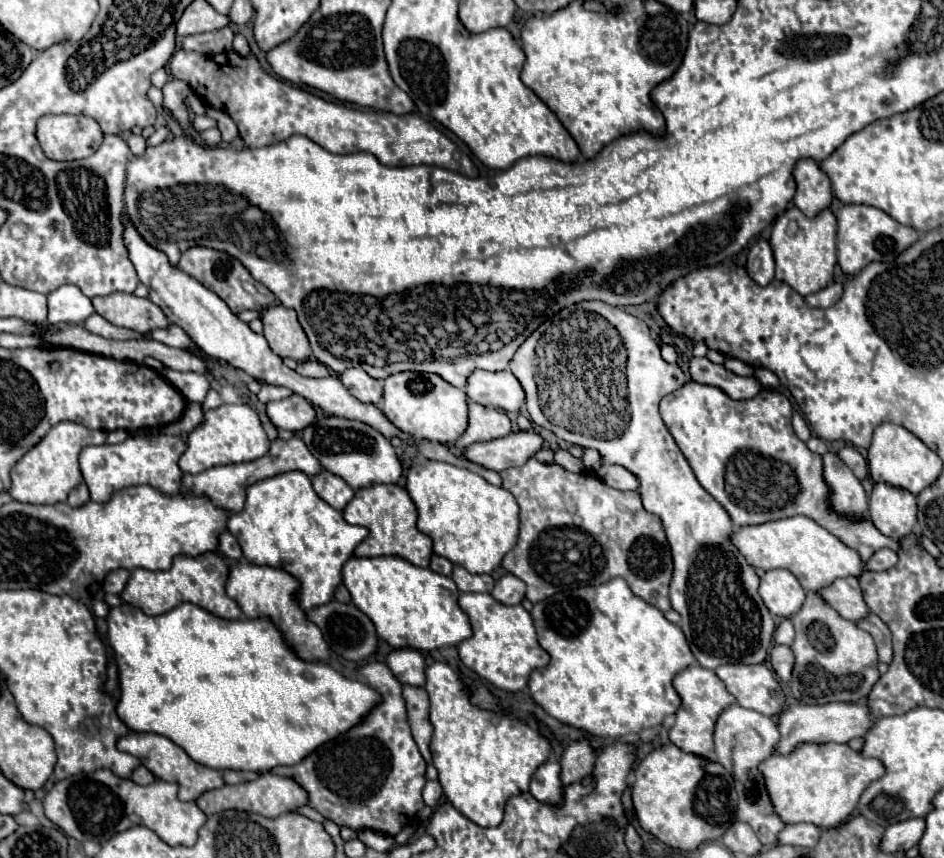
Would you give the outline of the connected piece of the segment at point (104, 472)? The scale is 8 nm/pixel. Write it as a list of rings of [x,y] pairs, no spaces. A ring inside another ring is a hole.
[[[162,433],[146,436],[132,435],[119,445],[105,443],[97,447],[85,447],[81,451],[79,463],[91,499],[97,503],[107,503],[115,491],[133,485],[151,485],[155,489],[161,489],[167,495],[173,495],[181,491],[183,471],[179,469],[177,461],[185,449],[187,447],[181,441],[181,437],[169,437]]]

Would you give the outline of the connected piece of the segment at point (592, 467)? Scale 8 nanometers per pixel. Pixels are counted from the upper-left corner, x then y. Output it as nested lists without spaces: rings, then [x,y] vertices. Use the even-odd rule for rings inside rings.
[[[585,449],[585,453],[583,453],[583,463],[585,463],[585,467],[589,469],[589,471],[597,471],[599,467],[601,467],[601,455],[599,455],[599,451],[595,451],[595,449]]]

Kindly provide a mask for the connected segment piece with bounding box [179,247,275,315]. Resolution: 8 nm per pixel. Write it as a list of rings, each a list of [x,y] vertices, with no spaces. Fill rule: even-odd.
[[[191,247],[181,255],[179,269],[185,271],[187,275],[191,275],[193,279],[197,279],[201,285],[211,289],[213,293],[217,293],[235,315],[239,315],[241,311],[247,311],[247,309],[263,311],[265,307],[275,303],[275,295],[267,287],[263,287],[259,281],[255,281],[249,275],[249,271],[237,259],[229,257],[227,253],[207,249],[207,247]]]

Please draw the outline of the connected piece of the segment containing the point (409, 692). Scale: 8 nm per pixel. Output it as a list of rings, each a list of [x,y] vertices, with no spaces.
[[[405,685],[403,697],[407,701],[407,715],[409,715],[413,739],[417,743],[421,755],[425,757],[425,761],[431,763],[429,743],[431,743],[431,737],[433,737],[433,727],[431,727],[431,721],[429,721],[429,695],[423,687]]]

